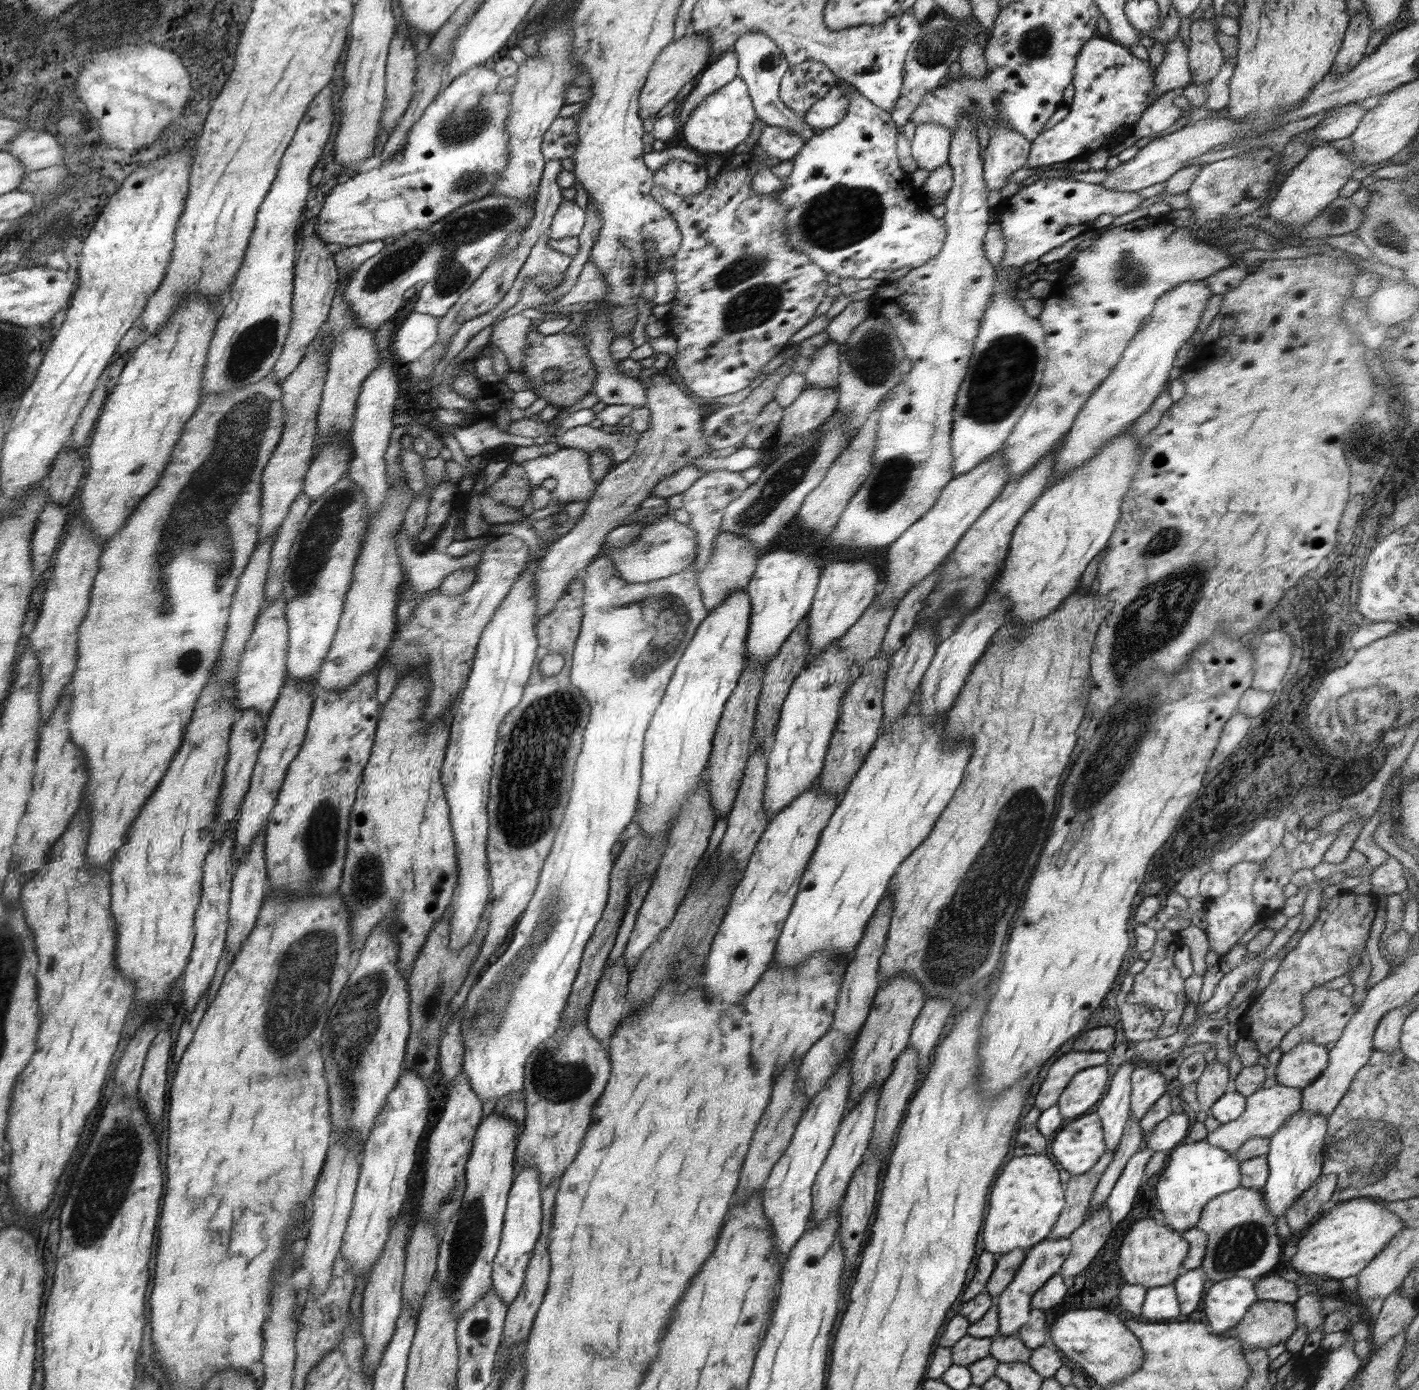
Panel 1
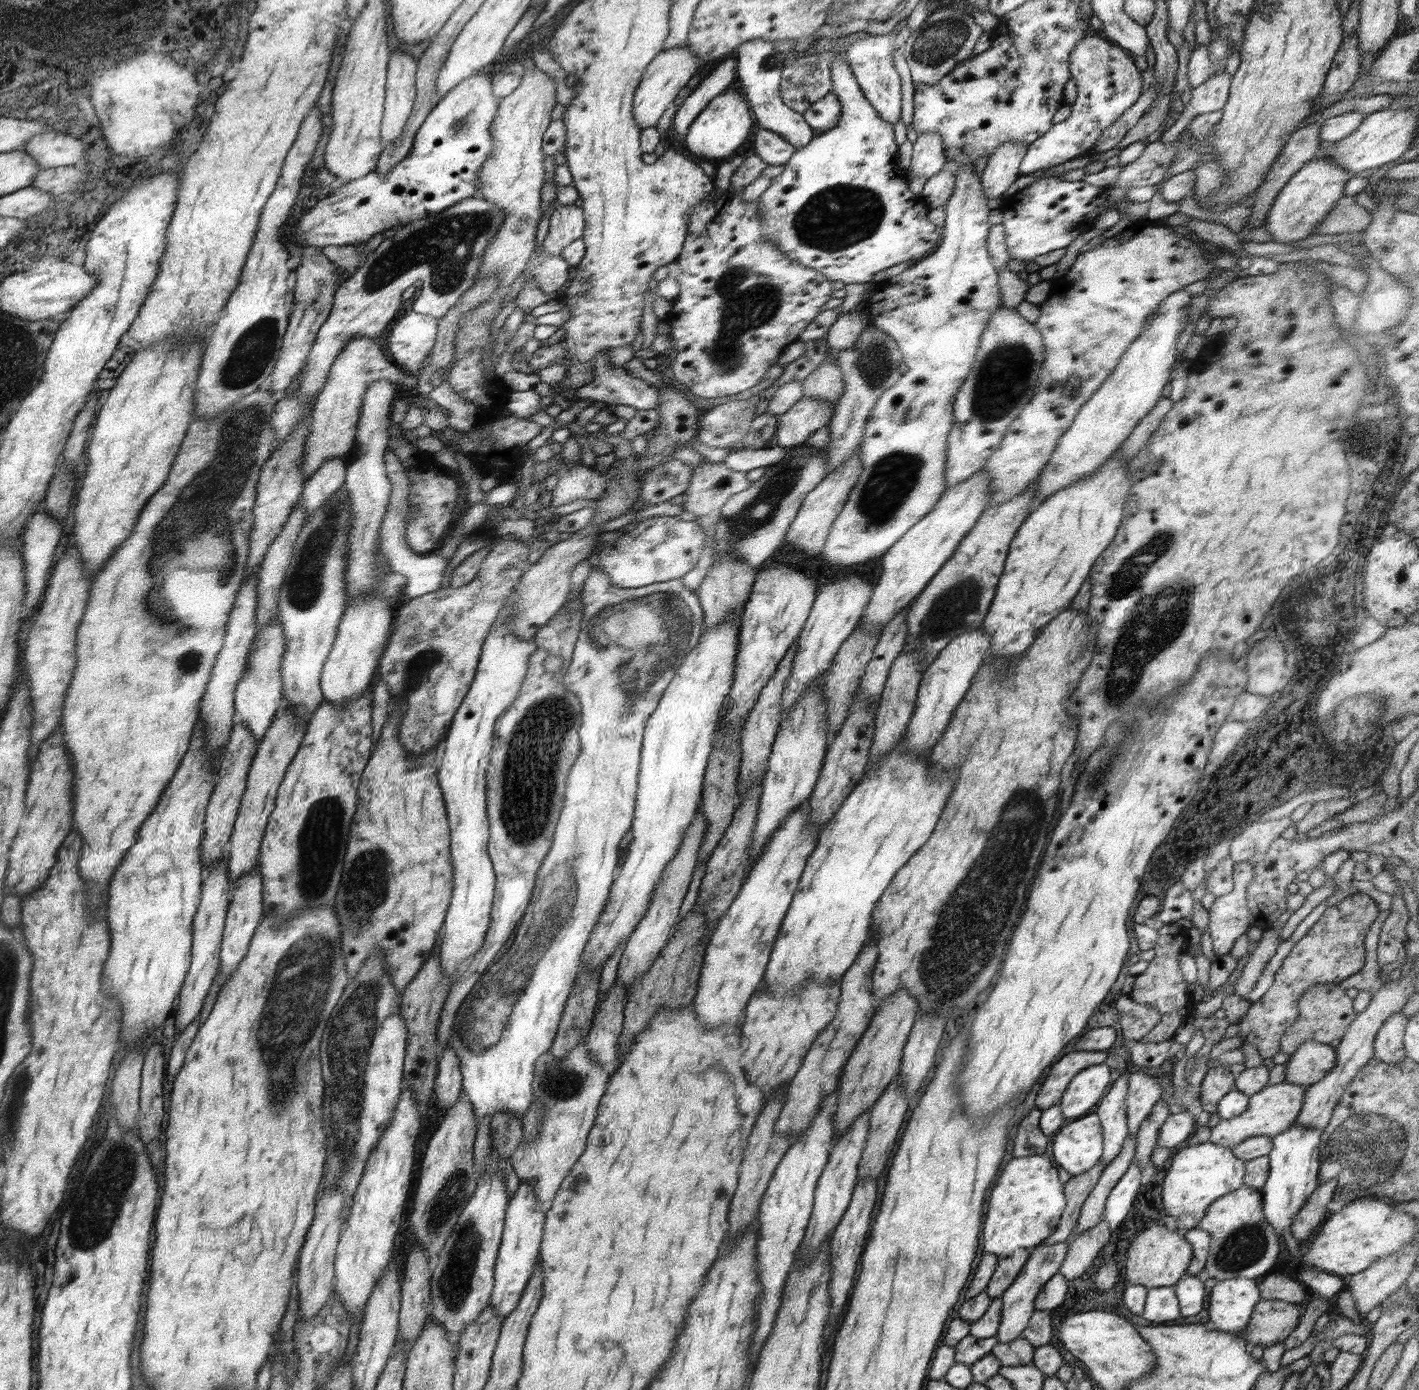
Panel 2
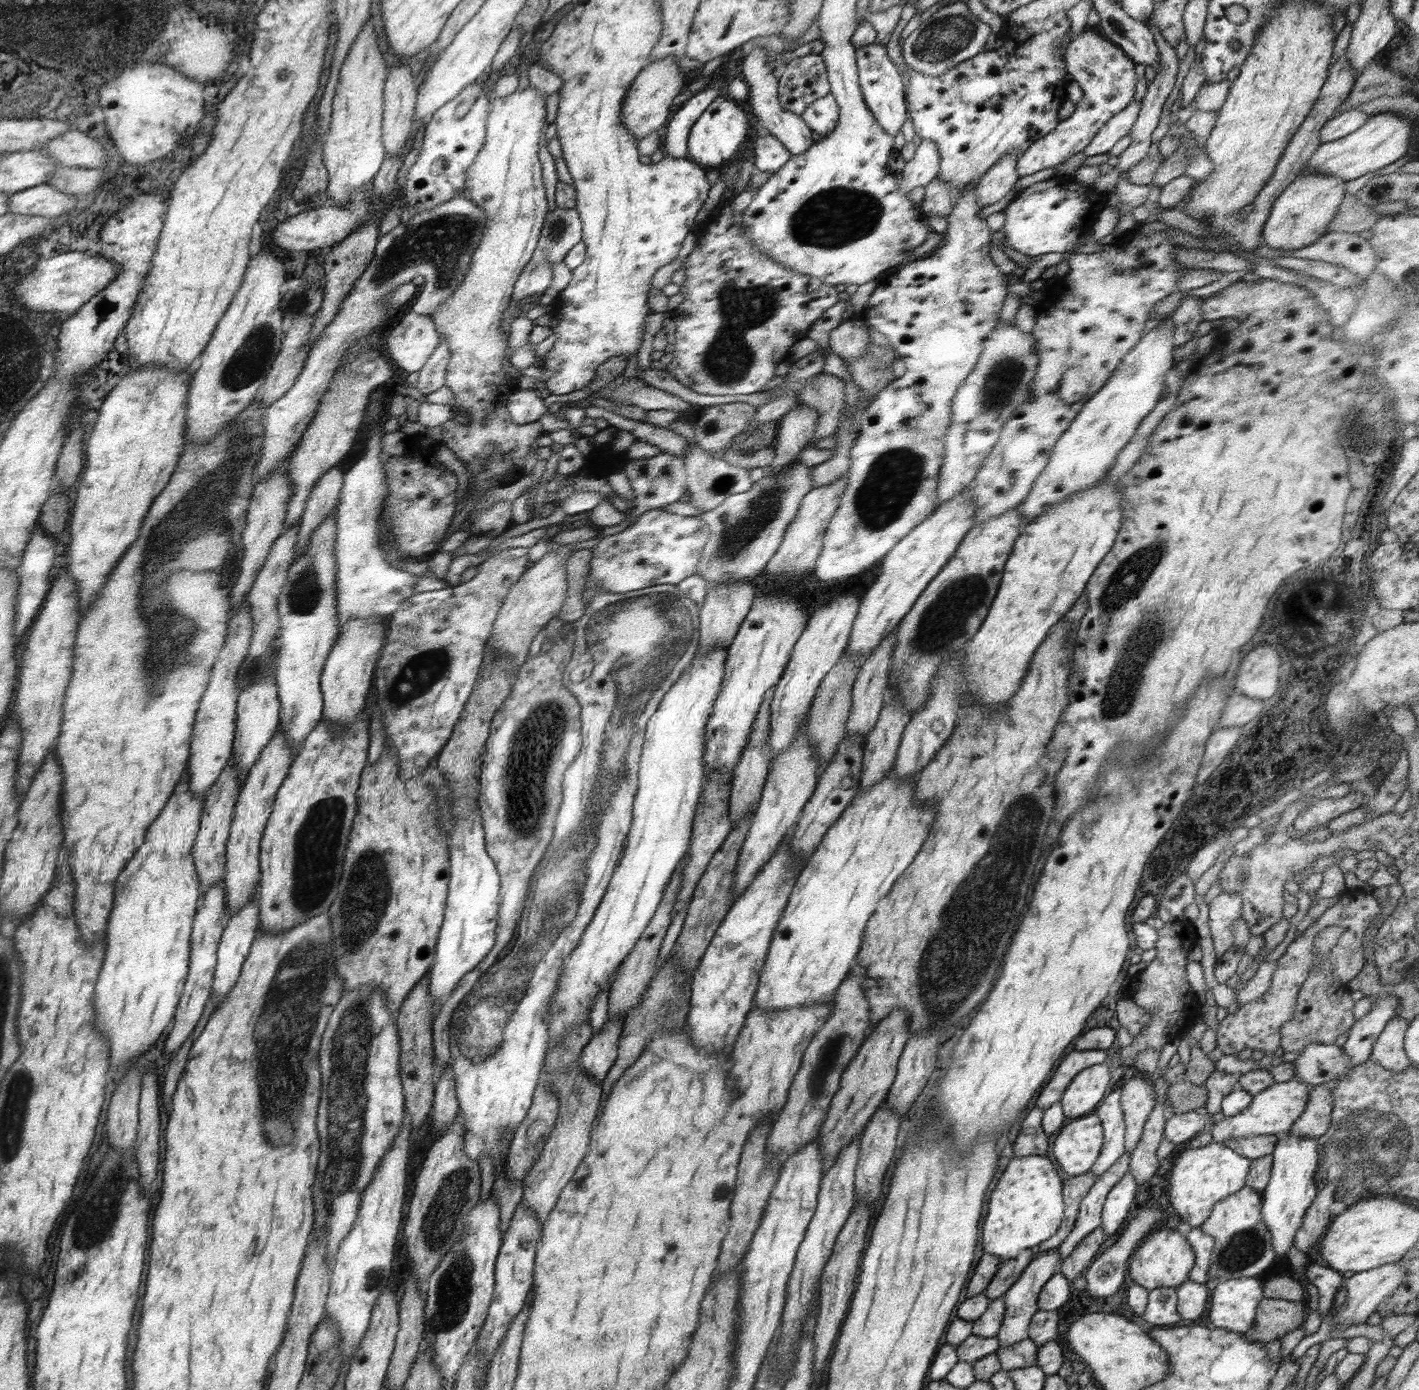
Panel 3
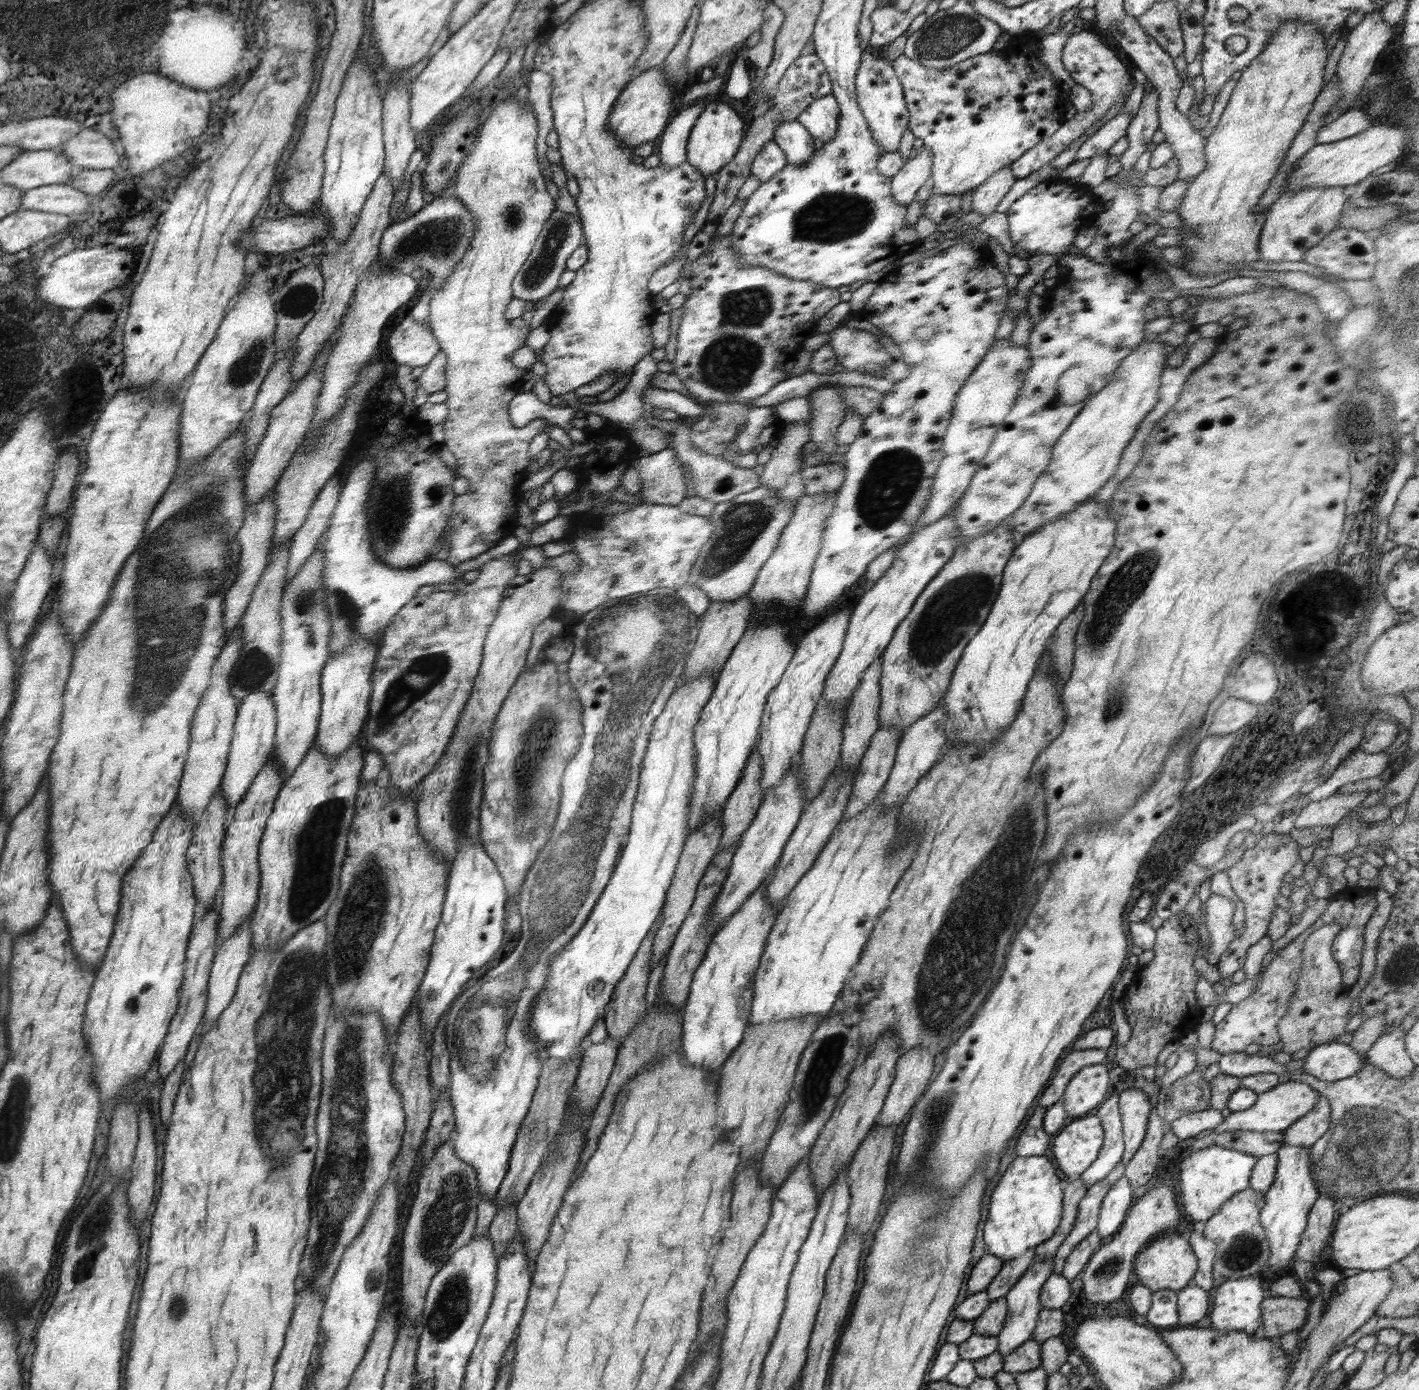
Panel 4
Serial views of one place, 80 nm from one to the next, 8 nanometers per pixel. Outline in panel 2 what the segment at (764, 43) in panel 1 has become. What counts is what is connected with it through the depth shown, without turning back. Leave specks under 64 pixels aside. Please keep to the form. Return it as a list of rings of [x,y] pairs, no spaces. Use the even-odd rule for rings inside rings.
[[[766,39],[746,41],[737,49],[737,81],[745,97],[749,100],[751,111],[759,126],[781,134],[797,149],[805,147],[816,135],[816,131],[806,122],[801,113],[783,103],[781,97],[781,74],[786,65],[787,52],[780,52],[776,45]]]

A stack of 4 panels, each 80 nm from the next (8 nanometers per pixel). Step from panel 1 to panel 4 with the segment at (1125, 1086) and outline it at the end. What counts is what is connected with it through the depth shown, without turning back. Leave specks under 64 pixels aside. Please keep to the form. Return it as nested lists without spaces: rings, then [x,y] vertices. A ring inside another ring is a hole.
[[[1114,1092],[1111,1097],[1099,1105],[1096,1114],[1100,1117],[1104,1129],[1104,1141],[1101,1152],[1094,1163],[1079,1176],[1086,1188],[1104,1180],[1120,1164],[1125,1150],[1119,1093]]]

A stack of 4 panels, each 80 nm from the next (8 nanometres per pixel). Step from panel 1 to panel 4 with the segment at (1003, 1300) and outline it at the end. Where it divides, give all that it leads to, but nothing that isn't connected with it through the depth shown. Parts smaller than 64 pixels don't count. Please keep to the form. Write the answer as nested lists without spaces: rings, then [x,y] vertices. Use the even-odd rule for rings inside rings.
[[[1053,1260],[1038,1261],[1030,1265],[1026,1269],[1024,1276],[1018,1280],[1018,1283],[1006,1293],[1003,1297],[1007,1302],[1008,1314],[1006,1315],[1005,1323],[1002,1330],[997,1334],[998,1352],[1002,1356],[1013,1353],[1018,1346],[1022,1346],[1027,1340],[1032,1339],[1032,1333],[1037,1323],[1038,1313],[1041,1311],[1039,1301],[1040,1292],[1044,1287],[1044,1283],[1053,1272]]]

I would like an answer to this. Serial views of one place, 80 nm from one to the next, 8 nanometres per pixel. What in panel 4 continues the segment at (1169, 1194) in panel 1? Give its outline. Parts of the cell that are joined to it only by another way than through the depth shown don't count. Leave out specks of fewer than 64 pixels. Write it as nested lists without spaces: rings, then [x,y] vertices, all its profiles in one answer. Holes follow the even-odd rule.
[[[1214,1144],[1204,1150],[1193,1150],[1188,1158],[1182,1160],[1180,1164],[1180,1174],[1178,1174],[1178,1196],[1180,1206],[1184,1210],[1188,1224],[1197,1222],[1207,1222],[1218,1210],[1228,1202],[1231,1196],[1237,1192],[1242,1192],[1250,1188],[1250,1176],[1256,1164],[1257,1158],[1246,1155],[1233,1149],[1220,1148]]]

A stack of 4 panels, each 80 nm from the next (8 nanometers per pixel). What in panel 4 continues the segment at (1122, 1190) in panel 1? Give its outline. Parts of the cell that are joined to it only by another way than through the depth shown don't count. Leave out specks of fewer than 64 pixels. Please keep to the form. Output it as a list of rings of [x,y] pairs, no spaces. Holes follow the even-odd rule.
[[[1120,1178],[1106,1193],[1098,1216],[1098,1226],[1095,1228],[1103,1238],[1115,1234],[1122,1226],[1132,1207],[1132,1184],[1128,1178]]]

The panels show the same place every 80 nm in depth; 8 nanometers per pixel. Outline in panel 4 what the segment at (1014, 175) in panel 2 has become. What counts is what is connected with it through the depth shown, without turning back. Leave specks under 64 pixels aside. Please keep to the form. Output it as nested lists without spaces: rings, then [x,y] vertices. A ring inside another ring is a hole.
[[[1005,166],[997,170],[978,190],[972,194],[972,211],[982,215],[984,220],[996,213],[998,204],[1017,181],[1012,169]]]

